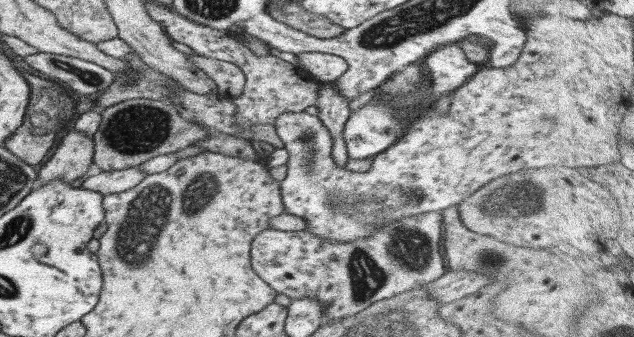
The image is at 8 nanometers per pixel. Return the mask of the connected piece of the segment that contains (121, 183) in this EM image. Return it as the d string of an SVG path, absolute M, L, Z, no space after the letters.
M127 167L91 176L81 184L84 190L91 190L103 196L123 193L138 186L148 174L139 167Z

